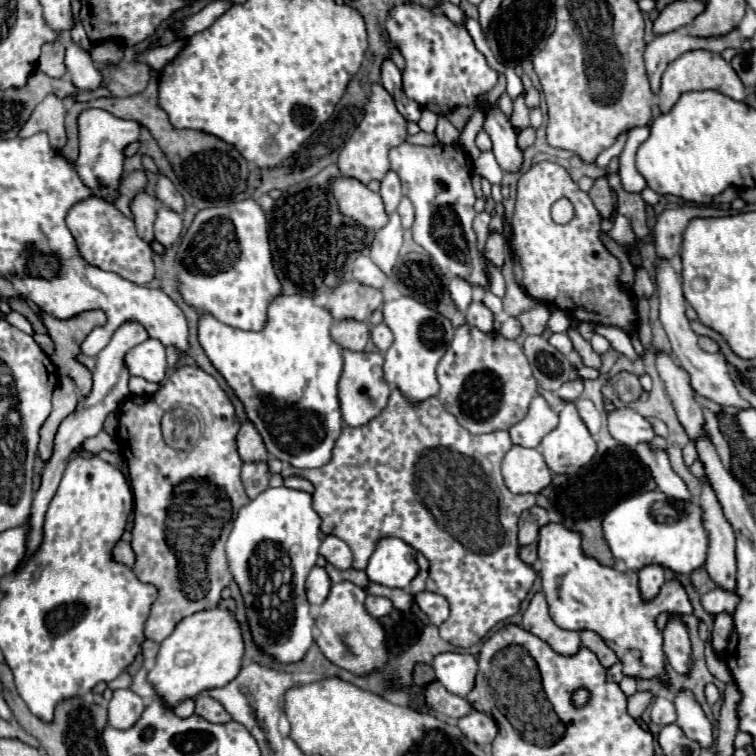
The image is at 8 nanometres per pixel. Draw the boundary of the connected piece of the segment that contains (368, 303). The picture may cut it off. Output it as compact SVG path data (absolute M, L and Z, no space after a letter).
M346 281L330 291L326 311L336 321L342 319L366 321L372 315L372 311L376 311L382 303L384 299L378 289L366 287L356 281Z

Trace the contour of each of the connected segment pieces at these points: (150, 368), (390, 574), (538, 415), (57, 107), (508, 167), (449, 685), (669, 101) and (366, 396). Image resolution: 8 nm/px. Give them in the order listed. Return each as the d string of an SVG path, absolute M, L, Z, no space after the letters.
M148 339L148 341L132 347L132 351L128 351L128 355L126 355L126 365L128 365L130 375L160 383L166 375L164 345L158 339L154 339L154 341Z
M394 537L380 539L376 551L370 557L366 573L374 583L404 589L418 573L414 549Z
M536 395L530 403L528 415L510 429L512 443L522 447L538 447L542 437L558 425L558 413L546 403L542 395Z
M48 95L42 103L36 105L34 113L26 121L26 125L20 129L20 137L30 137L34 133L48 133L50 145L60 151L66 145L66 131L64 131L64 117L66 109L64 103L56 95Z
M500 109L486 113L484 131L488 131L488 135L492 137L492 143L494 143L492 151L494 151L498 165L502 167L502 171L510 171L510 173L520 171L524 153L518 147L516 129L512 129L510 121L504 117L504 113Z
M442 653L434 657L432 667L436 671L436 679L454 695L466 697L476 683L478 663L474 655Z
M688 51L684 55L680 55L680 59L674 59L664 75L662 75L662 87L660 87L660 111L662 113L668 113L674 103L678 101L678 97L686 91L706 91L706 89L712 89L712 91L720 91L736 101L744 101L746 97L746 89L744 89L744 83L740 81L740 77L736 75L736 71L732 71L730 63L726 63L718 53L710 53L710 51Z
M344 351L344 371L340 377L340 407L342 407L342 419L350 427L366 425L370 419L374 419L388 403L390 387L382 379L382 363L384 357L380 353L356 353L356 351Z

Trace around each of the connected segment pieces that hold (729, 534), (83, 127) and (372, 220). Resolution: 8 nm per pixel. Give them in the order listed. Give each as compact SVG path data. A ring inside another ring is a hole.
M706 477L702 481L700 507L704 511L704 531L708 533L706 571L714 583L722 589L736 587L736 555L734 555L734 531L724 517L716 491Z
M86 109L78 117L78 129L80 129L80 157L74 163L80 179L84 185L88 185L94 195L114 201L118 195L118 185L122 177L122 163L124 163L124 147L138 139L140 125L136 121L124 121L108 111L102 109ZM104 183L104 187L102 187Z
M334 177L330 179L330 183L338 207L344 215L374 231L386 225L388 215L378 193L370 191L364 183L352 177Z

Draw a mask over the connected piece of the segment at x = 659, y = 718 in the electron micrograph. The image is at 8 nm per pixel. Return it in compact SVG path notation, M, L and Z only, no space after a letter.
M656 697L656 701L652 703L652 713L650 713L652 721L658 725L670 725L676 721L676 709L674 703L666 697Z

